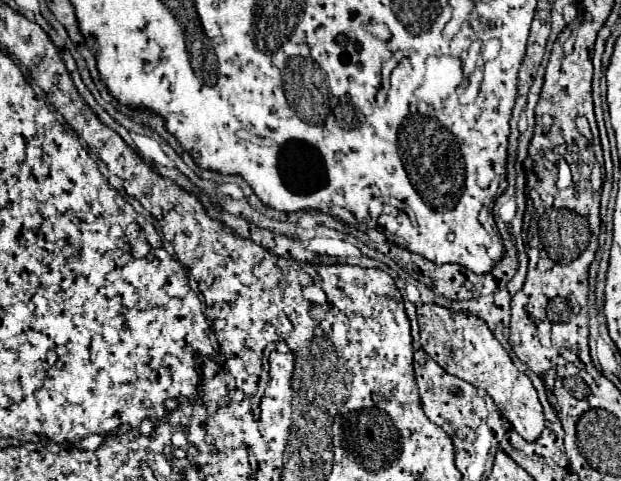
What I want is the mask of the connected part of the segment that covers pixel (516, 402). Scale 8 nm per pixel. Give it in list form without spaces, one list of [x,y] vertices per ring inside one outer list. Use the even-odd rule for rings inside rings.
[[[433,303],[417,307],[417,319],[421,331],[421,347],[437,365],[441,365],[447,373],[471,383],[473,387],[483,389],[523,439],[535,441],[541,435],[545,417],[535,387],[531,379],[513,365],[509,353],[495,339],[483,319],[467,311],[455,311]]]

